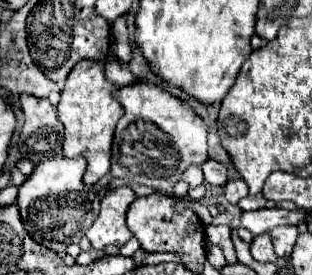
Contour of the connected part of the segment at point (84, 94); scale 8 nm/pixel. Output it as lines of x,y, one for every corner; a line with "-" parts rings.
84,59
74,65
66,79
58,103
58,119
64,123
64,157
86,157
88,167
84,173
84,185
98,183
110,171
110,149
114,139
114,127
122,117
122,105
114,99
116,83
110,83
104,73
104,63

